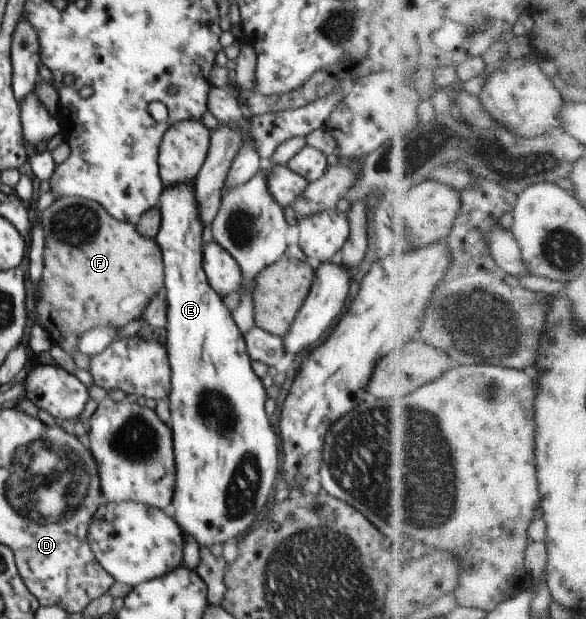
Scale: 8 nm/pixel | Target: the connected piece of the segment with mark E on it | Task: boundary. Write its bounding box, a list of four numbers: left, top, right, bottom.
[154,183,281,550]

